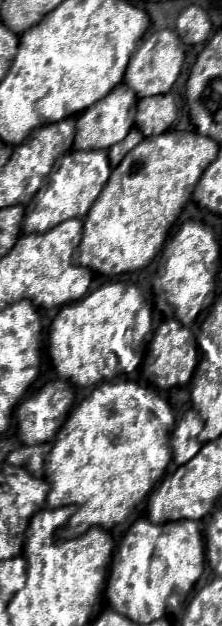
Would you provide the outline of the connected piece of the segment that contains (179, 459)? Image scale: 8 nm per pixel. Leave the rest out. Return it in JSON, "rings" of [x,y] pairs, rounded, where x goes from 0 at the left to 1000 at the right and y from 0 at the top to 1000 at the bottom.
{"rings":[[[833,666],[824,673],[793,676],[779,695],[770,695],[770,717],[779,717],[779,736],[797,743],[829,743],[887,727],[905,717],[905,708],[887,704],[896,688],[914,685],[905,673],[878,666]]]}

